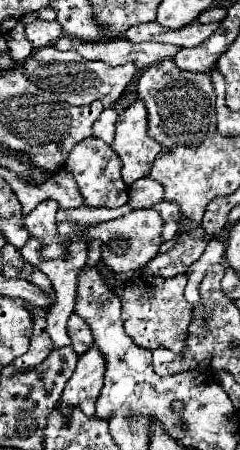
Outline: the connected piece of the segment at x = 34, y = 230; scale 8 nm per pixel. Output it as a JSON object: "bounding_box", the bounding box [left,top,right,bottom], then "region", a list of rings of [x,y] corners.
{"bounding_box":[24,200,66,258],"region":[[[44,200],[24,218],[24,226],[30,232],[30,236],[38,238],[44,244],[42,248],[44,258],[60,258],[66,254],[56,232],[56,220],[54,220],[56,212],[58,204],[54,200]]]}

